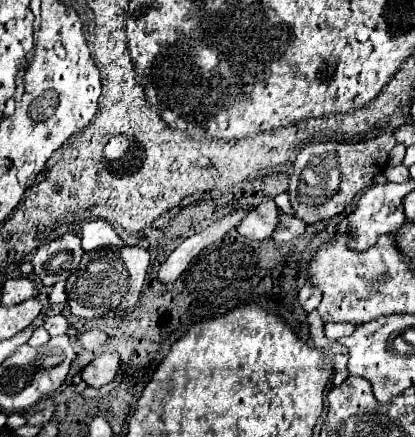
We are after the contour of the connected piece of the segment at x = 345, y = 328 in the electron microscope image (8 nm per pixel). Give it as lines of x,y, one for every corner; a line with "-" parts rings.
330,321
330,323
326,323
324,333
326,333
326,337
328,337
330,341
336,341
336,339
340,339
340,337
344,337
344,335
350,335
350,333
354,331
354,327
356,327
356,323
348,323
348,321
344,321
344,323
334,323
334,321

